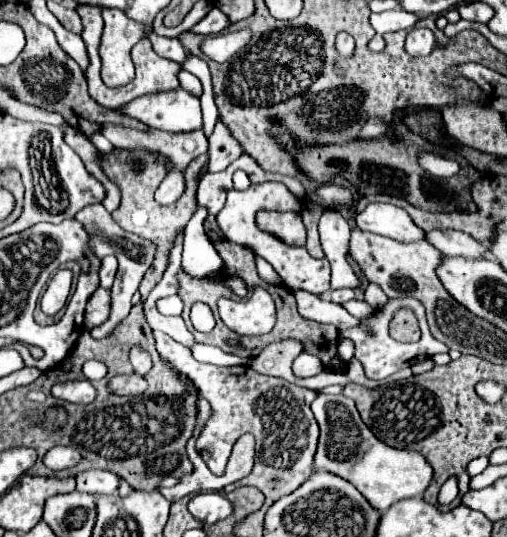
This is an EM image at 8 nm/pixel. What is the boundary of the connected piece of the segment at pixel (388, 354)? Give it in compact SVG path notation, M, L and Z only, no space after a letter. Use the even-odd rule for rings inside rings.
M391 298L383 308L379 308L371 318L365 318L361 320L361 326L357 328L349 328L339 332L339 338L347 338L355 342L354 356L363 364L365 368L365 374L367 378L373 378L373 380L383 380L391 374L395 374L397 370L401 370L407 362L411 362L413 358L433 358L435 354L439 352L449 352L449 348L445 344L441 344L439 340L435 340L429 332L429 326L427 326L427 318L425 318L425 306L413 298ZM401 306L407 306L411 308L415 314L417 314L417 320L419 320L419 328L421 328L421 338L419 342L409 342L409 344L403 344L403 342L397 342L389 336L389 320L393 318L393 312ZM365 326L369 326L369 330L373 330L373 334L369 334L369 330L365 330Z

